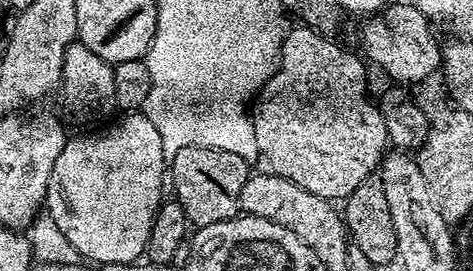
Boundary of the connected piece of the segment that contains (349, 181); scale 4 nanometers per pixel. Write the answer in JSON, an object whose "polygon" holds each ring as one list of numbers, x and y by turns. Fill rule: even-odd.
{"polygon":[[307,26,291,27,287,31,282,49,278,55,278,67,268,78,268,82,262,87,261,92,256,97,256,105,258,109,253,109,252,123,254,133,256,134,256,146,258,147,258,155,264,161,265,167,273,172,275,176,280,178,288,178,292,182,296,182,296,186,304,186,304,190,308,190,312,194,316,194,320,198,331,202,342,202,348,197,361,183,371,179,375,175,376,169,381,165,384,159,384,151,388,146,388,139,384,126,384,120,381,117,381,112,378,109,377,103,366,93,366,68,363,57,357,51,349,52,346,48,341,48,337,44,337,39,331,38,329,35,322,35]]}

